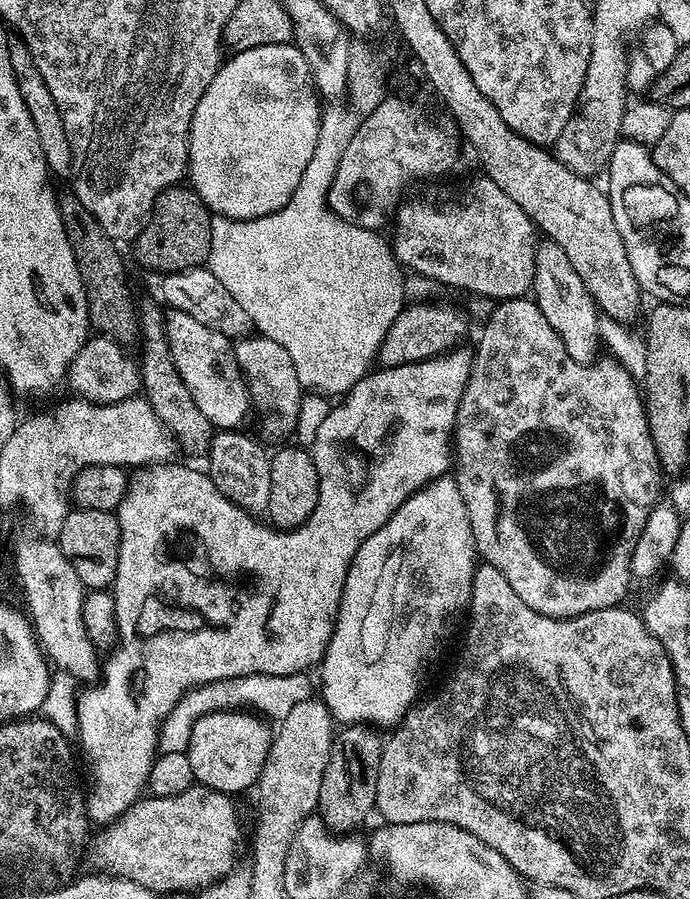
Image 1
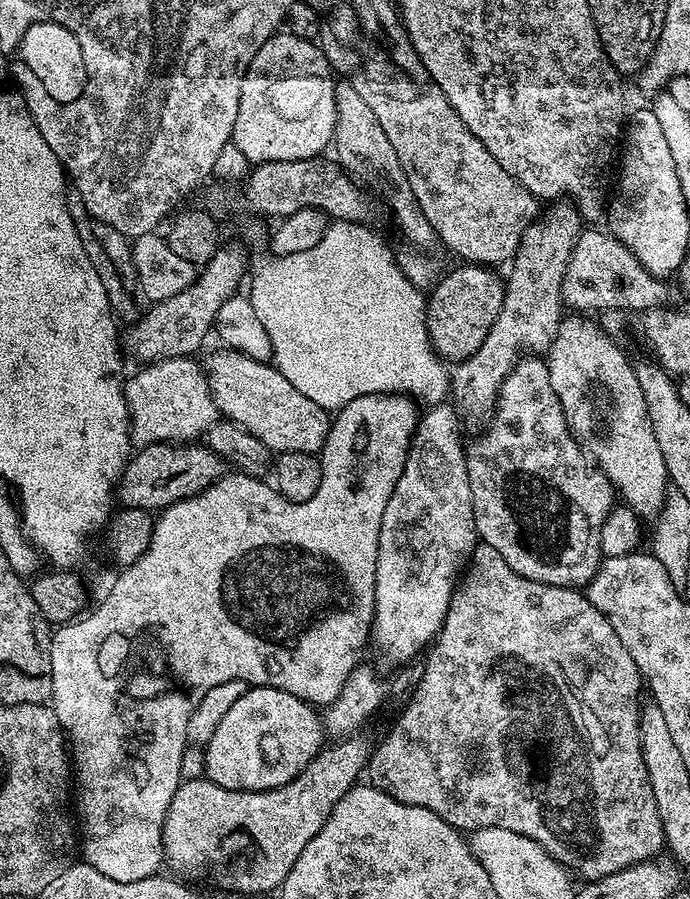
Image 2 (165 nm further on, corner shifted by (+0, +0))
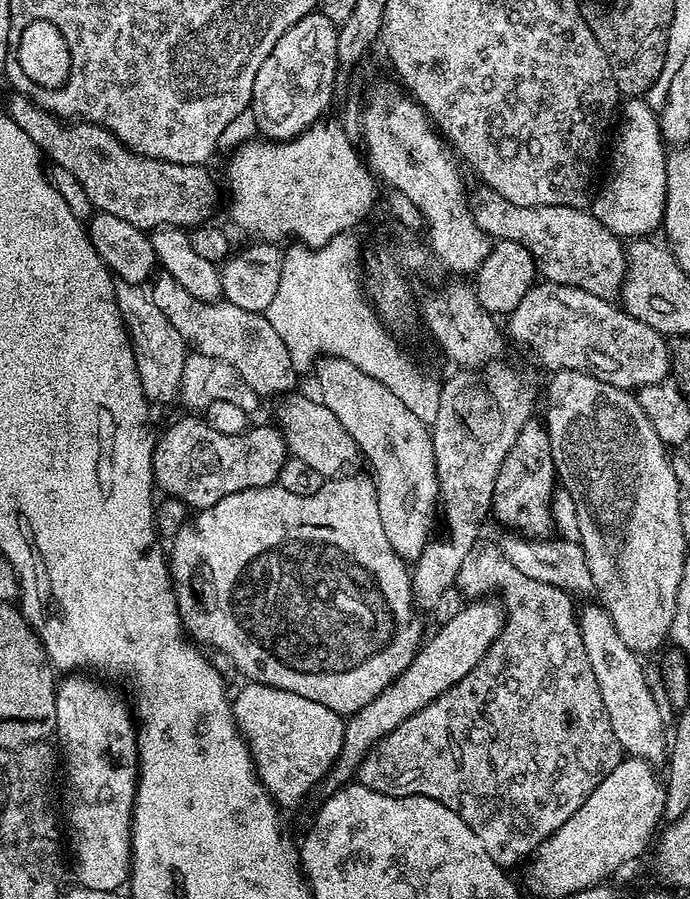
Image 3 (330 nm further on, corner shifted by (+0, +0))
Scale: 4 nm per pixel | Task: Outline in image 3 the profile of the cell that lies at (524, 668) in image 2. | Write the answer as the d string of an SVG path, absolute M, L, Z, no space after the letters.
M487 538L476 540L474 546L470 546L469 552L462 558L462 566L458 566L455 587L460 589L461 595L465 598L488 598L493 595L492 591L497 592L495 595L504 610L504 625L500 627L500 633L494 638L490 650L486 650L482 662L478 662L478 666L474 666L474 670L470 670L470 674L466 674L462 682L450 686L450 690L434 698L430 706L422 706L422 710L406 718L368 751L356 767L355 779L371 792L381 792L387 796L425 796L434 798L434 802L442 802L442 806L450 806L450 810L454 810L454 814L458 814L458 818L462 818L462 822L466 822L466 826L470 826L470 830L478 834L486 854L494 858L498 867L508 870L515 860L523 861L531 857L540 843L550 838L550 834L554 834L554 830L558 830L558 826L562 826L562 822L566 822L566 818L570 818L570 814L574 814L574 810L578 810L578 806L582 806L582 802L586 802L586 798L594 794L594 786L598 786L598 782L602 782L602 778L610 774L614 766L620 764L622 749L618 738L614 738L614 730L610 730L610 718L606 718L606 706L602 706L598 678L594 678L594 670L590 670L590 662L584 653L578 612L575 607L572 609L573 597L569 593L546 582L526 578L526 574L518 571L504 557L499 543L492 541L491 544Z

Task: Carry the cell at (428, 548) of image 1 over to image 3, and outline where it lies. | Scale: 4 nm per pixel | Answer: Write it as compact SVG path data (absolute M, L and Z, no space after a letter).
M326 356L315 365L315 372L320 403L346 426L346 434L354 438L359 455L365 456L372 467L378 514L382 514L382 530L386 530L390 546L405 562L416 561L433 539L432 527L438 524L440 487L429 425L412 410L406 410L402 398L390 394L378 378L362 374L354 362Z

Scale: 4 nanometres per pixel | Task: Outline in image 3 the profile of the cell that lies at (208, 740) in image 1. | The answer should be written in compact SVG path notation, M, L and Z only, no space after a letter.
M251 682L243 686L232 700L232 713L248 743L264 791L272 795L281 809L287 810L302 803L312 787L327 777L342 750L345 717L322 706L322 702L310 702L310 698L290 690Z

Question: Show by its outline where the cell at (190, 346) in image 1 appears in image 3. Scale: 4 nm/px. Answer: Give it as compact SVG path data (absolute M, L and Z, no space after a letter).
M285 395L276 408L275 423L284 435L284 444L289 453L302 458L302 462L308 463L326 478L341 475L347 469L344 467L352 459L357 459L358 449L354 438L346 434L346 426L342 426L342 422L338 422L338 418L334 418L334 414L330 414L330 410L326 410L326 406L320 403L319 399L312 397L311 400L308 396L296 395Z

